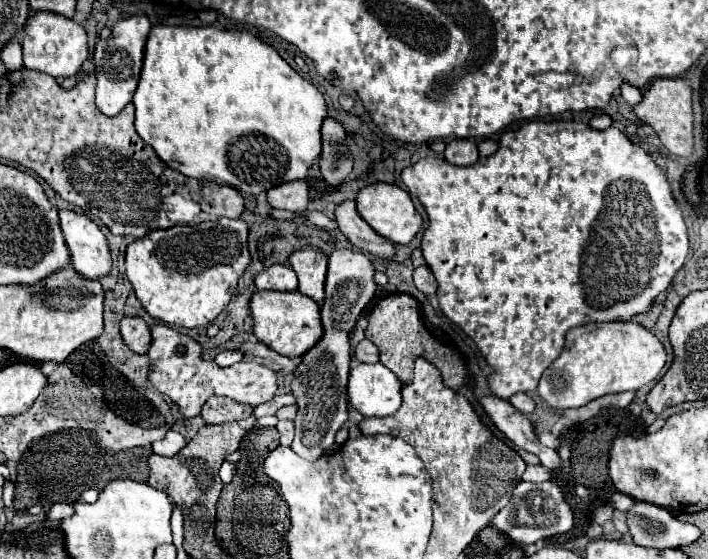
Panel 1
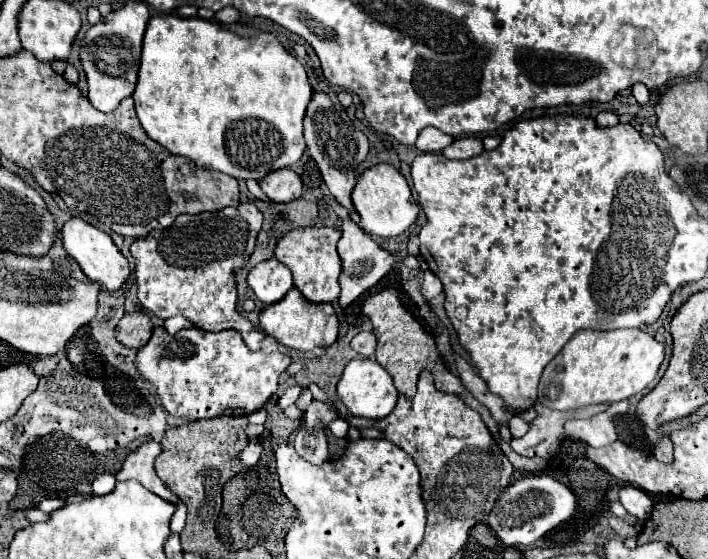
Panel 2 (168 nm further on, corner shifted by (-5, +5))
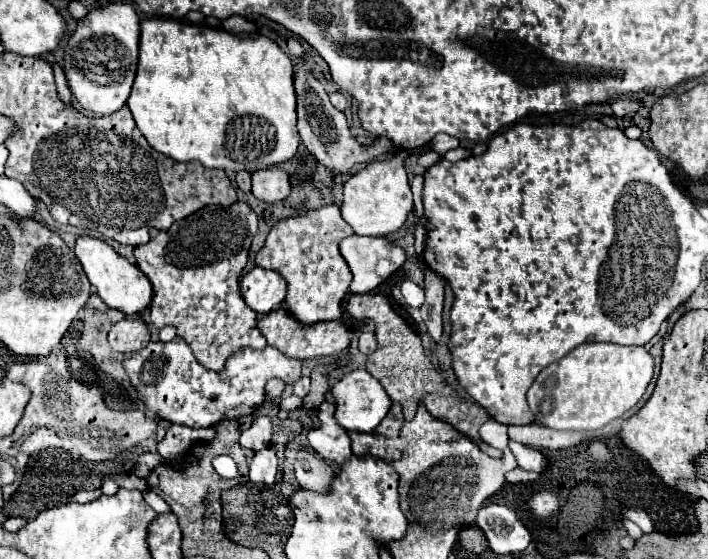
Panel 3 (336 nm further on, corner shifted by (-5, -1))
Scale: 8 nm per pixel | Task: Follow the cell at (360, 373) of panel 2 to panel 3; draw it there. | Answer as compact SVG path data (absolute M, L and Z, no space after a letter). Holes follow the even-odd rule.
M366 370L348 372L340 382L334 384L332 396L336 398L336 420L346 430L358 430L358 432L374 430L392 406L392 400L382 388L382 384Z

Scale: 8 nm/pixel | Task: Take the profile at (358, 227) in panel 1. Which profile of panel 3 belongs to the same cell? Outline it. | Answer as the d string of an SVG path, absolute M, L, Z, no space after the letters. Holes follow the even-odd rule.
M304 60L298 66L294 66L294 86L296 86L296 96L298 96L298 132L300 132L302 144L318 160L318 164L322 164L330 172L332 178L350 176L350 170L354 164L372 160L386 152L394 152L394 144L386 138L378 138L372 146L366 148L350 134L346 116L330 104L330 98L324 86L312 76L310 66Z

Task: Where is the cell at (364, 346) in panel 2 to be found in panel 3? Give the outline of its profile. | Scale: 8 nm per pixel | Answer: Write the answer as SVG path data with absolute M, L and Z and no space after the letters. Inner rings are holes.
M362 332L360 340L358 340L358 350L366 356L372 354L376 350L376 336L372 332Z

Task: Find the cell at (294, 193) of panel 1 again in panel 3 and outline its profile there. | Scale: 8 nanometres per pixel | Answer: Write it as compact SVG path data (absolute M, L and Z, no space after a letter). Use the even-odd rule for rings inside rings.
M282 168L252 174L252 194L262 202L282 202L290 196L290 178Z

